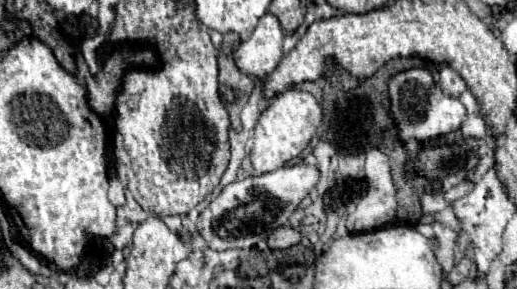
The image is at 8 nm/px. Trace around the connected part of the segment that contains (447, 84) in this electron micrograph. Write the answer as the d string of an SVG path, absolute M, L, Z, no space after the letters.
M443 66L443 68L441 68L441 80L439 80L439 84L441 84L441 88L443 88L449 96L459 96L461 92L467 90L463 78L457 76L451 66Z

